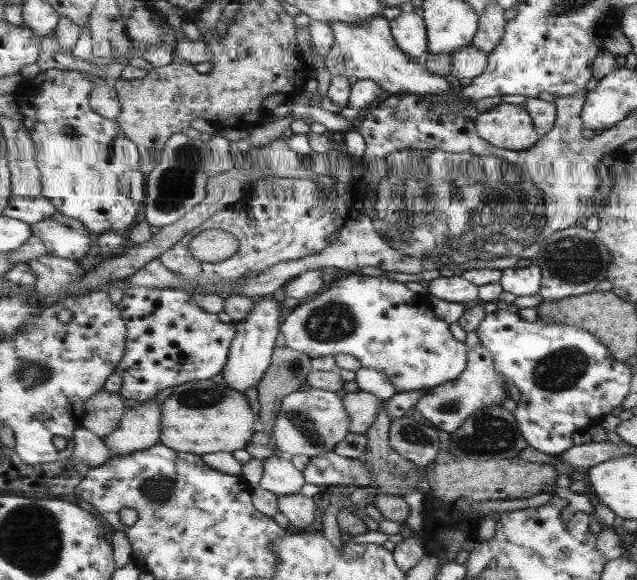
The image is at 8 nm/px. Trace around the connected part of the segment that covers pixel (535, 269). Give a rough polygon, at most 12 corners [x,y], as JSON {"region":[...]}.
{"region":[[542,267],[503,270],[504,291],[519,297],[539,294]]}

